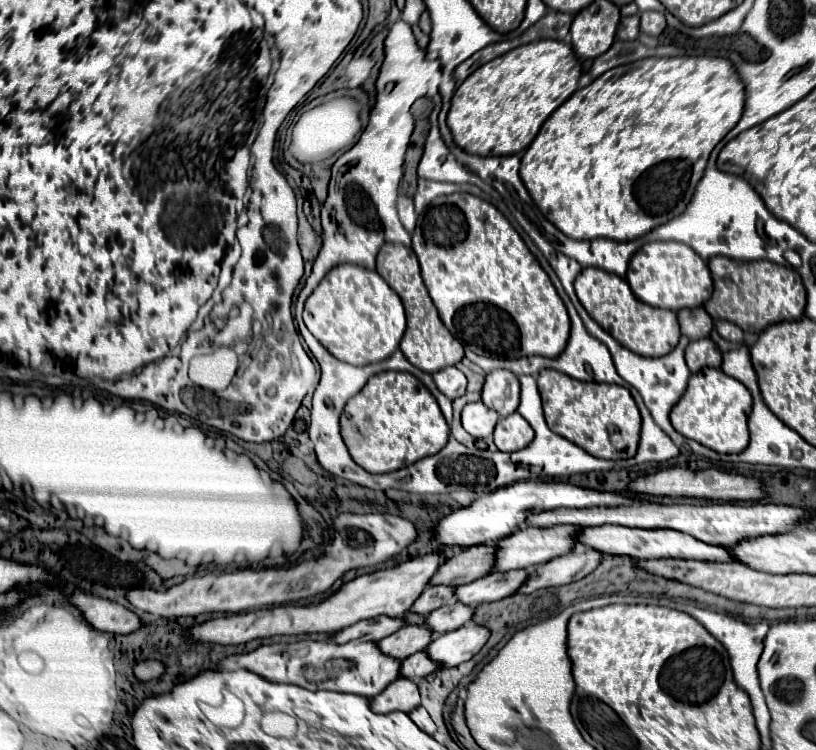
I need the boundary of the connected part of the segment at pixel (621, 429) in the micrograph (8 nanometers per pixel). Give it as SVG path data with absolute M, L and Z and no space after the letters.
M542 370L538 390L544 404L546 424L558 436L574 442L592 456L606 460L632 458L640 440L640 412L630 392L616 384L578 382L556 370Z

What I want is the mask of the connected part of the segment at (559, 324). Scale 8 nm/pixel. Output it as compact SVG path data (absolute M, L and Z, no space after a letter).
M450 194L432 200L418 216L412 234L412 250L418 256L424 284L438 308L444 326L468 350L480 356L558 356L568 342L570 318L548 274L532 256L514 226L490 202L472 194Z

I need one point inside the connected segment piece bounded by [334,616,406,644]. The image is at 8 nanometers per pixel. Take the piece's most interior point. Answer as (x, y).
(379, 628)

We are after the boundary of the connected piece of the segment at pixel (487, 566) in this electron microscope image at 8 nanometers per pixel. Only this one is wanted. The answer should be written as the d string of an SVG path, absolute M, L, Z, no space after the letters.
M486 544L462 548L452 558L448 558L446 564L442 564L442 568L438 568L430 584L448 584L448 586L470 584L494 570L496 564L494 554L496 546Z

